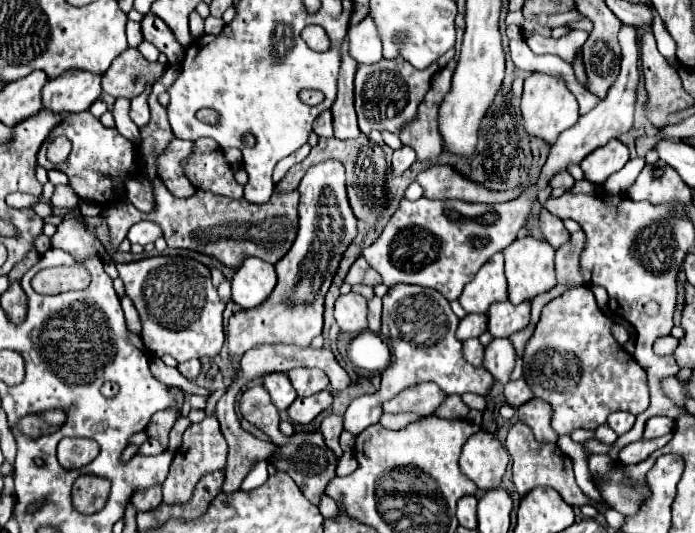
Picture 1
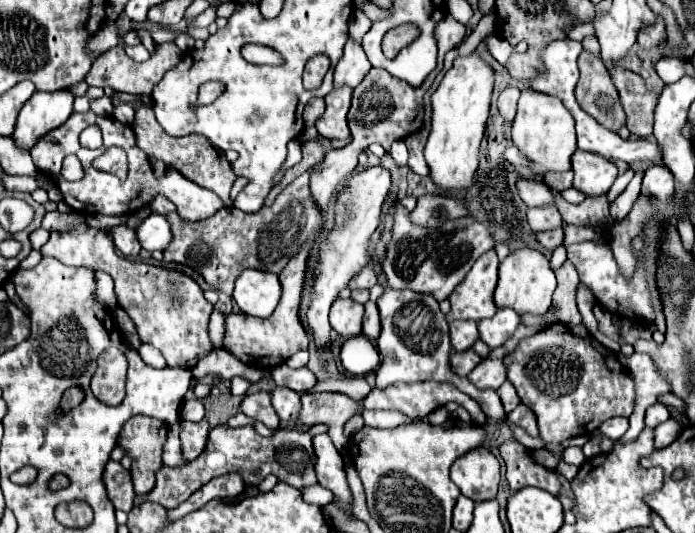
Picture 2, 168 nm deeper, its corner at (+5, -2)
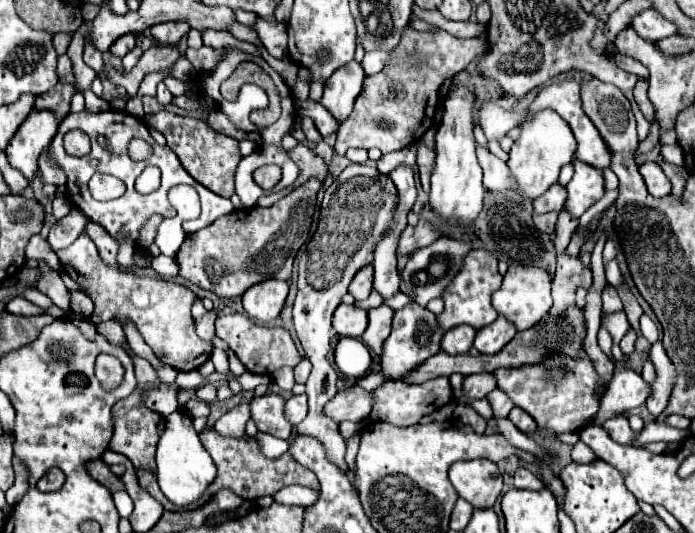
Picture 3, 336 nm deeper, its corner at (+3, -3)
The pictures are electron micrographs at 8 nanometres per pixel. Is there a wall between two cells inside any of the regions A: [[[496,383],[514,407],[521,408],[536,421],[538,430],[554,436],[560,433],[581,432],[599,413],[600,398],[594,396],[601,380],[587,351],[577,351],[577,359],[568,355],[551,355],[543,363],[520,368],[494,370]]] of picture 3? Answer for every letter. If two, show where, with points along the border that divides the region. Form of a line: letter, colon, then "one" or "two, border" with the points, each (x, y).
A: one

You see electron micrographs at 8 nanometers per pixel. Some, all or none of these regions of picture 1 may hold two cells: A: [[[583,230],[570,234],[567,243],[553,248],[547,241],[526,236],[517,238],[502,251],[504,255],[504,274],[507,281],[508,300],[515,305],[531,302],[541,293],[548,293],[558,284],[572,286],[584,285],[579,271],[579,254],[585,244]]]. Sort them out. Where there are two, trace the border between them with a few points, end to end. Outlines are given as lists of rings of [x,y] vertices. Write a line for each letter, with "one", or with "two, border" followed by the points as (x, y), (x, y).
A: two, border (556, 248), (554, 250), (553, 262), (558, 283)

